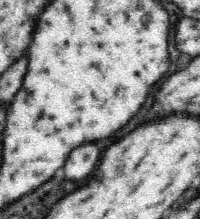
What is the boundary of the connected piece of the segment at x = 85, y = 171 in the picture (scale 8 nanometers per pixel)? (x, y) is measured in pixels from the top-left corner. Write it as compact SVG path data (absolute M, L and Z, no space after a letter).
M86 143L82 147L78 147L74 153L70 153L70 157L66 159L64 165L64 178L66 181L84 181L88 179L100 159L100 149L94 143Z

